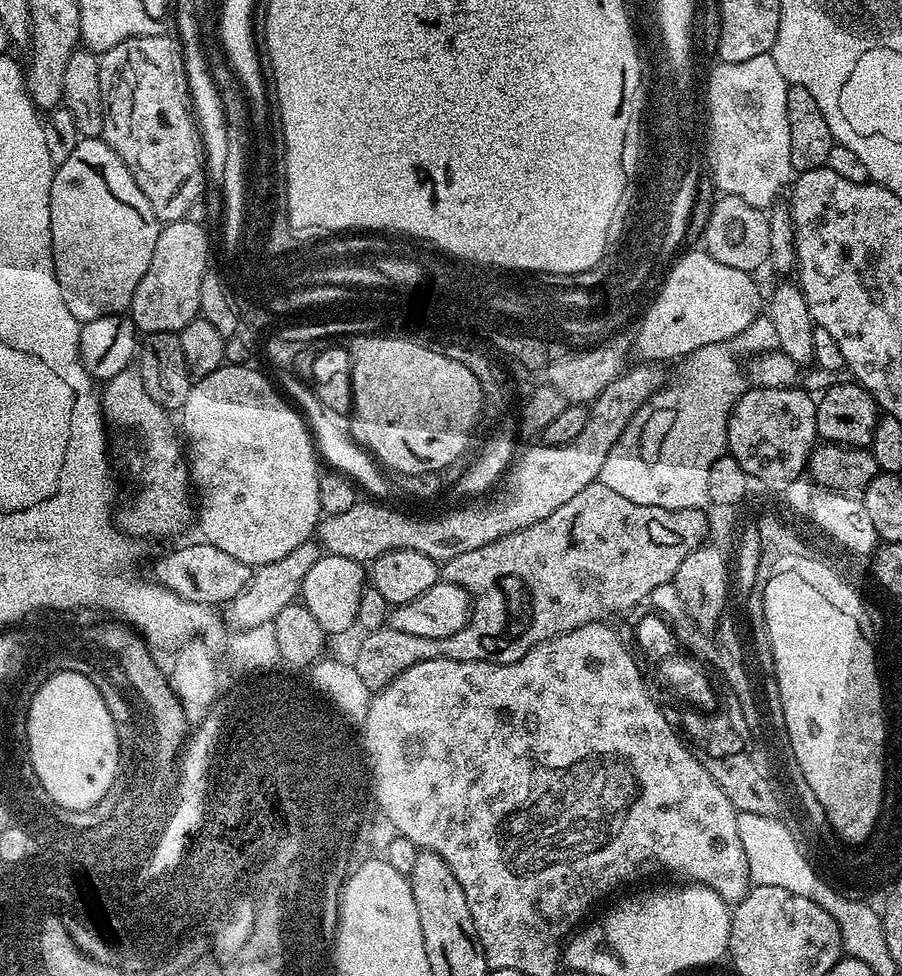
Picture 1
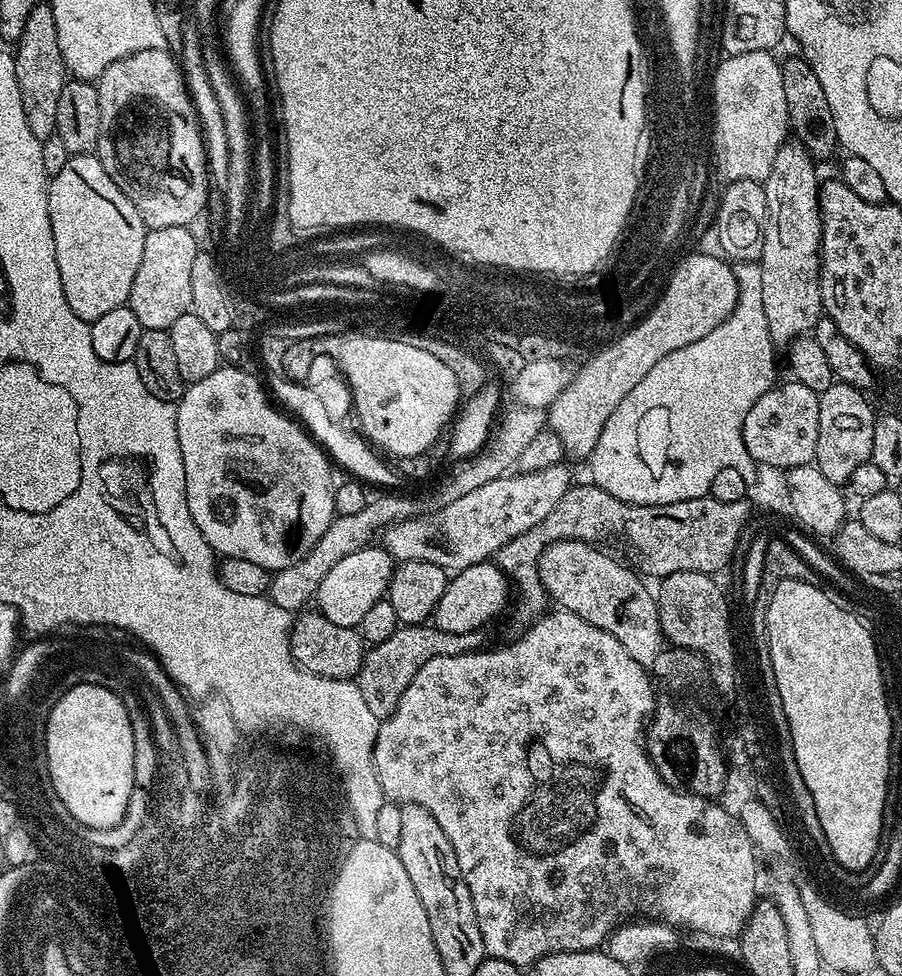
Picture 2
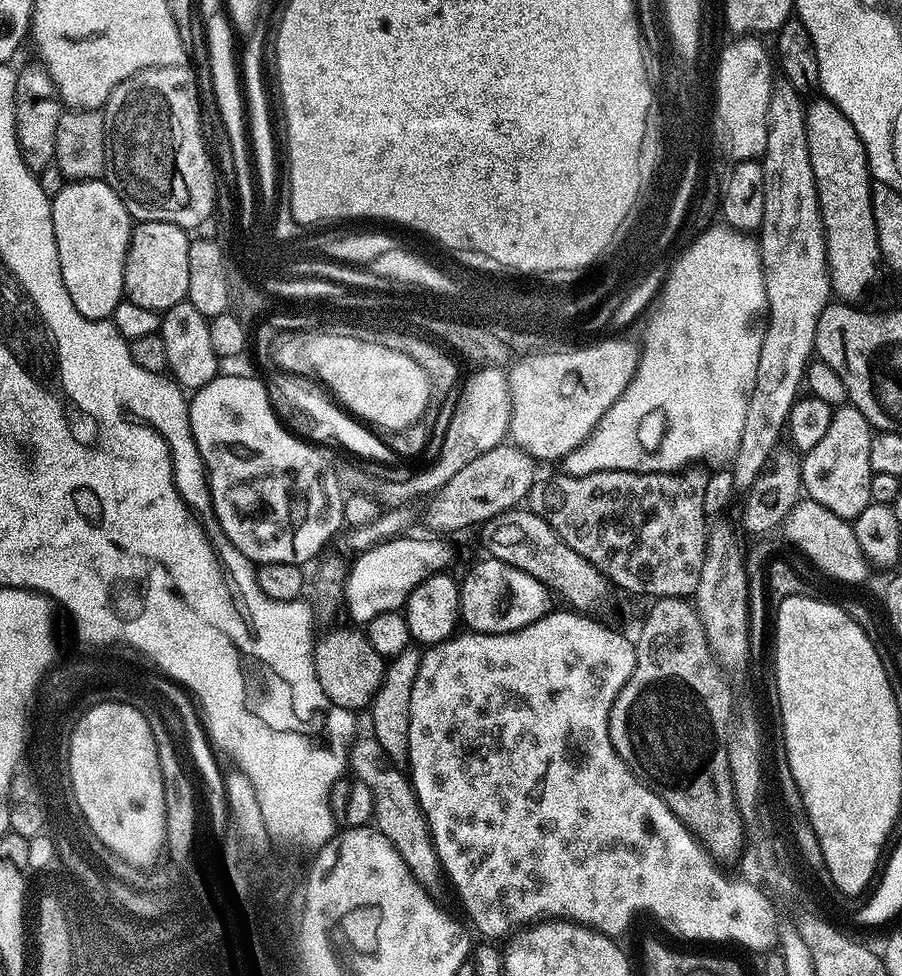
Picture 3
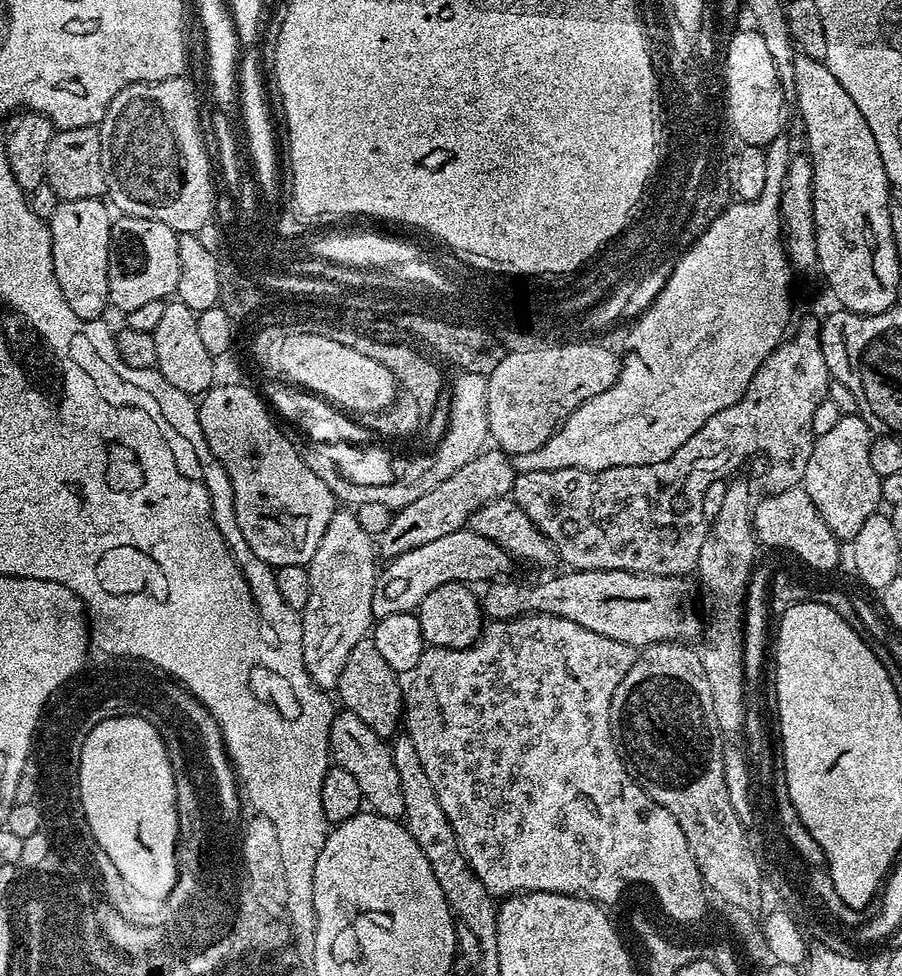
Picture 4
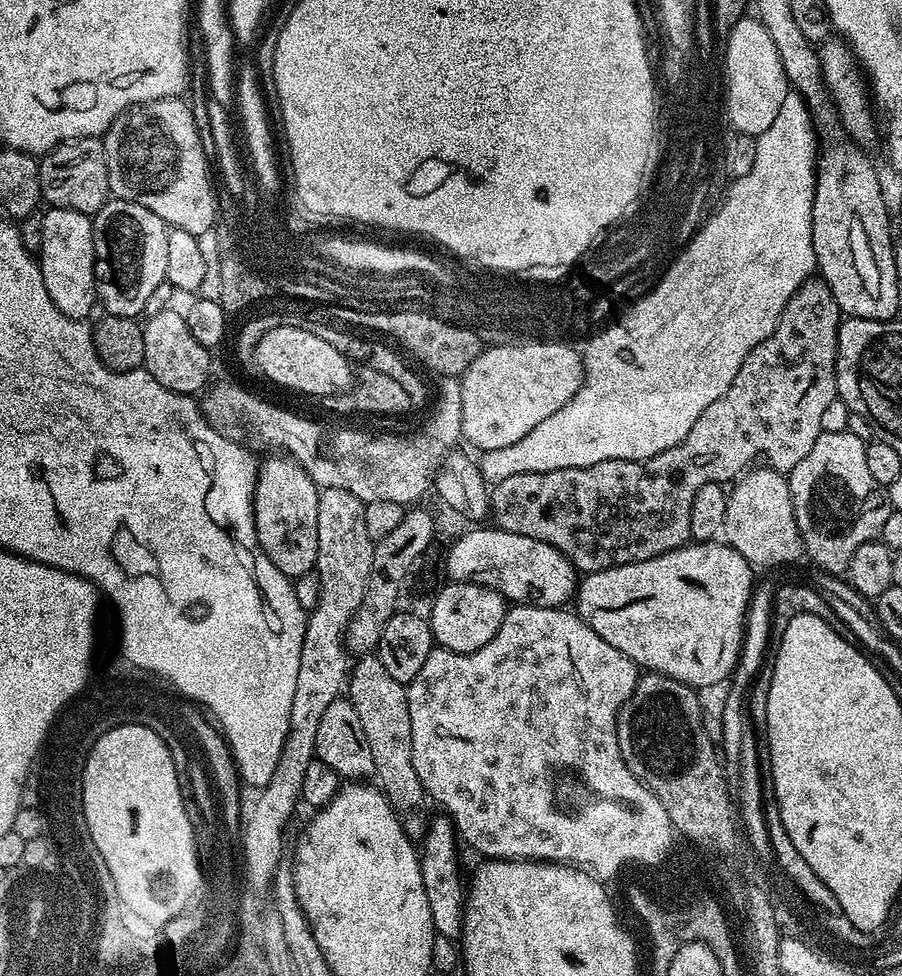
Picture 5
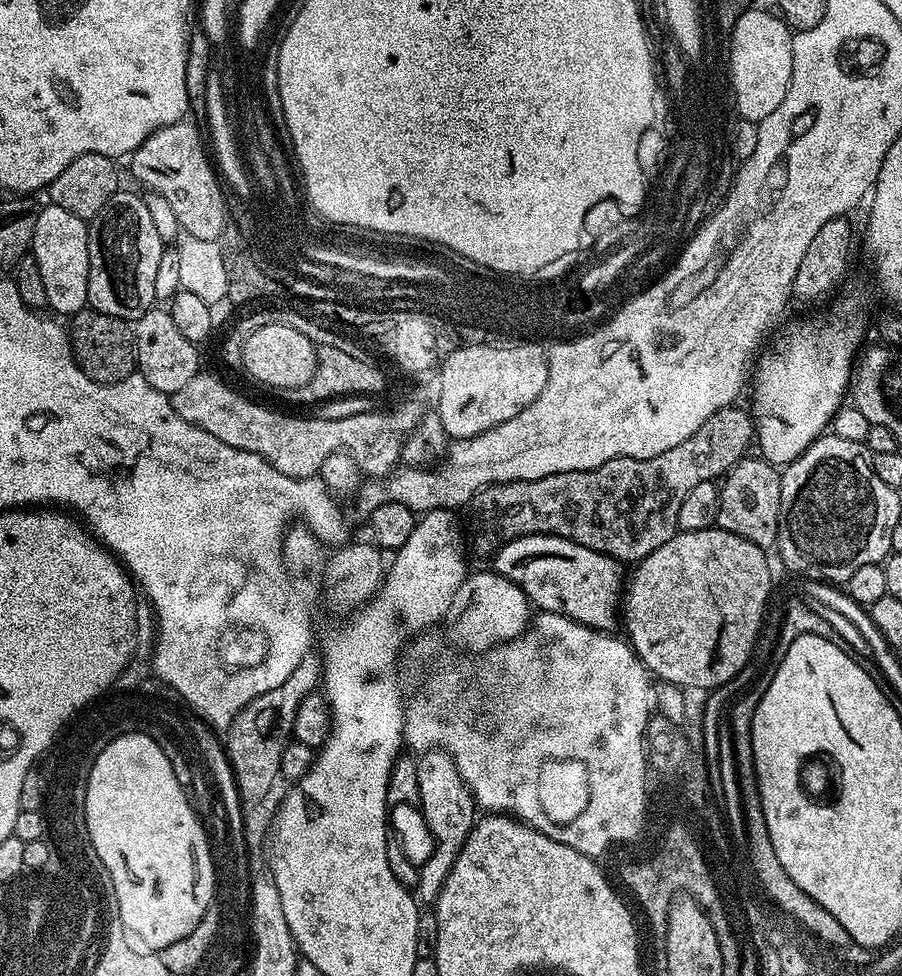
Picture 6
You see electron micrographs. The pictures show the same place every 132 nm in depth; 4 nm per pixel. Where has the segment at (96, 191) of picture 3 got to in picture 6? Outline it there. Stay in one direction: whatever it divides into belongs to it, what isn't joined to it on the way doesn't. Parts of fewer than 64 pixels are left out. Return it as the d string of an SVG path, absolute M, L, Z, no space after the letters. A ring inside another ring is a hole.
M49 203L47 207L41 207L36 213L30 253L37 260L38 269L41 270L42 283L48 299L47 307L57 317L71 318L84 311L88 304L88 224L82 218L70 214L70 210L62 210L62 206Z

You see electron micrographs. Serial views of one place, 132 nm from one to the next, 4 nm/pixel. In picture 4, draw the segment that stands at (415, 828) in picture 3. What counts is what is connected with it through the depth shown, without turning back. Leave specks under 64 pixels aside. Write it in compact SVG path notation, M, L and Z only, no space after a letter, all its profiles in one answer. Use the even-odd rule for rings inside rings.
M340 710L333 715L328 734L328 750L331 763L347 770L357 780L358 790L362 790L369 809L375 810L379 816L403 817L402 782L398 782L398 770L394 770L392 749L357 714Z

